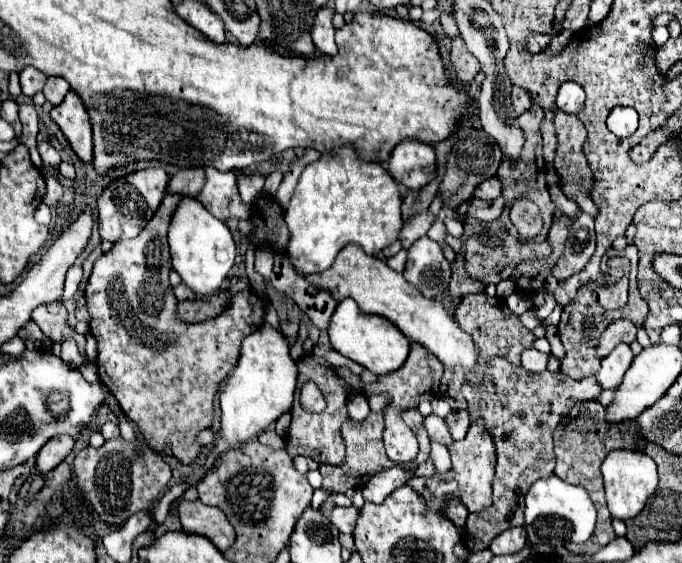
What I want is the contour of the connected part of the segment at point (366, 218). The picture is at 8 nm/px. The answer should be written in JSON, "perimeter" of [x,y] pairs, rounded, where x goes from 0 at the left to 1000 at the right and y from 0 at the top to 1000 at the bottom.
{"perimeter":[[[506,259],[494,274],[474,274],[465,288],[447,295],[447,302],[438,313],[433,345],[418,373],[418,394],[424,405],[421,451],[427,458],[427,469],[433,472],[433,483],[447,490],[468,487],[482,472],[488,472],[488,462],[509,433],[523,433],[535,444],[535,451],[550,455],[565,437],[582,426],[591,398],[585,334],[576,313],[559,291],[529,288],[521,277],[521,270],[512,259]]]}

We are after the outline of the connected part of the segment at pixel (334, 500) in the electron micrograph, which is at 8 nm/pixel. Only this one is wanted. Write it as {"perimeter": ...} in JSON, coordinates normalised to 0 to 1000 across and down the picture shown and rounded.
{"perimeter":[[[485,877],[485,881],[477,888],[477,895],[471,899],[471,909],[479,913],[488,899],[515,899],[515,892],[512,892],[512,885],[503,881],[503,877]]]}

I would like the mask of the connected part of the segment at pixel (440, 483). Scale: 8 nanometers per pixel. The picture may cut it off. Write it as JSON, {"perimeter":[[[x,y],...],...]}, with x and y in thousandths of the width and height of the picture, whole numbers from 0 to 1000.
{"perimeter":[[[694,750],[685,774],[679,782],[661,789],[661,817],[664,817],[661,835],[652,842],[644,842],[644,849],[641,845],[603,849],[597,860],[623,885],[629,906],[650,909],[647,892],[652,895],[661,885],[673,885],[676,895],[688,909],[702,909],[702,906],[714,902],[720,895],[720,856],[723,856],[723,842],[726,842],[726,792],[705,750]]]}

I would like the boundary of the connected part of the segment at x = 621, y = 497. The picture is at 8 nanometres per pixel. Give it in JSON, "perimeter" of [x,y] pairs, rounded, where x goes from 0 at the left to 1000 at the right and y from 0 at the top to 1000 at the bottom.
{"perimeter":[[[899,799],[890,806],[884,828],[881,828],[884,849],[887,849],[887,881],[890,881],[890,902],[899,920],[905,924],[925,924],[934,917],[949,885],[960,874],[963,867],[963,828],[957,813],[952,813],[943,803],[928,803],[928,799]]]}

